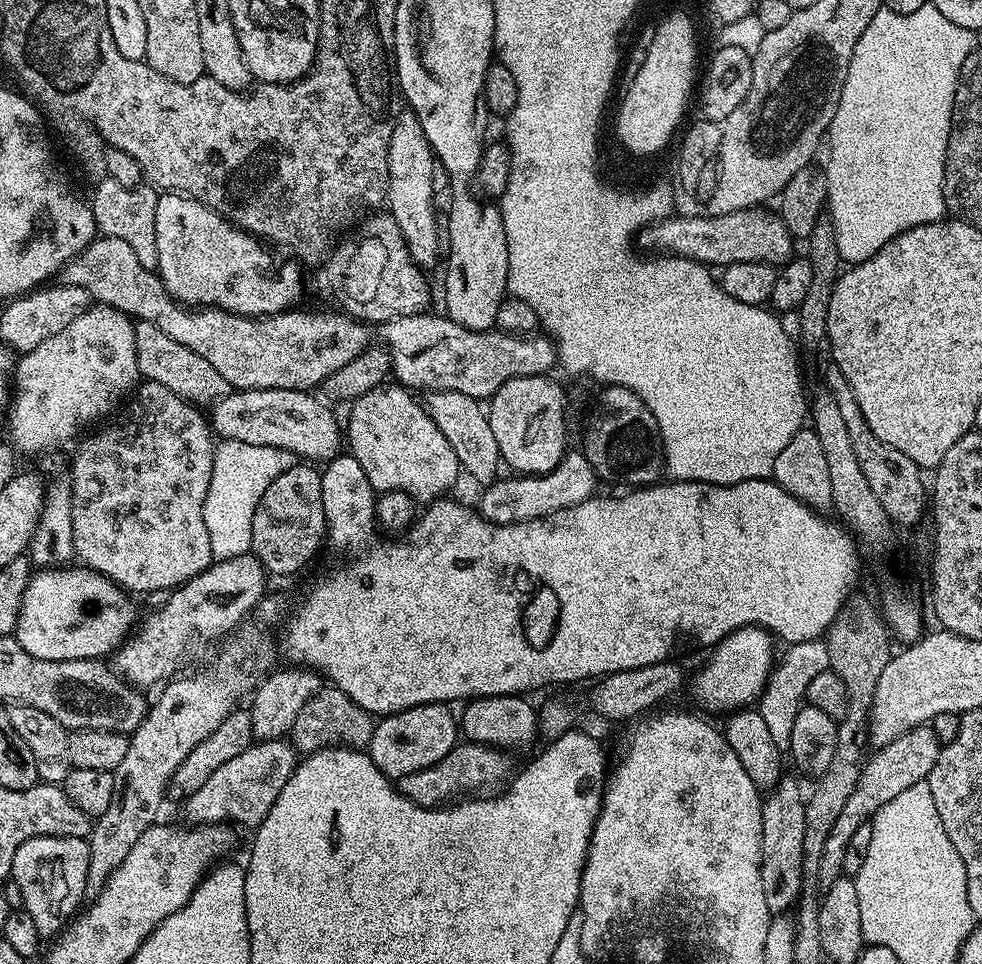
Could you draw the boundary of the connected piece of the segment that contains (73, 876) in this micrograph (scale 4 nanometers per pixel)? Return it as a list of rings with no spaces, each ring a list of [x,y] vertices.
[[[35,836],[18,846],[11,879],[18,882],[18,890],[22,890],[23,911],[34,918],[40,937],[59,937],[77,915],[80,900],[85,899],[86,870],[89,866],[90,850],[83,836]]]

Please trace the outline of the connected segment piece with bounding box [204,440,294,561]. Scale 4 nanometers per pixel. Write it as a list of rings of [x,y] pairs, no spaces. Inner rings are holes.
[[[220,440],[212,454],[212,481],[204,503],[206,530],[210,530],[213,561],[249,555],[252,547],[254,510],[266,494],[266,486],[294,463],[292,453],[274,446],[250,446],[250,442]]]

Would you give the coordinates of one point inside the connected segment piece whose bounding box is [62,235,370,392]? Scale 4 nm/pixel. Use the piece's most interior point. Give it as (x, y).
(291, 350)

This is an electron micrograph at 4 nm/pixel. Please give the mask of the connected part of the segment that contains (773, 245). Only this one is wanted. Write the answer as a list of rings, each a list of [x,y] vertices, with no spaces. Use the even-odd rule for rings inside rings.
[[[764,206],[727,212],[725,216],[679,216],[673,214],[667,220],[649,224],[642,233],[642,239],[656,254],[685,256],[709,266],[727,266],[734,262],[762,262],[779,266],[793,259],[794,238],[775,211],[767,212]]]

